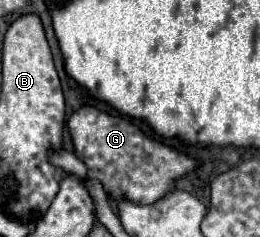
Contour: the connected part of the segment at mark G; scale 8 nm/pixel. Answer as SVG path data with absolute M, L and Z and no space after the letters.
M82 107L68 119L68 129L74 141L78 159L88 167L88 177L98 179L106 193L114 199L130 199L138 205L150 205L170 191L170 183L196 167L188 155L166 147L160 141L148 139L126 117L112 117L96 107Z

